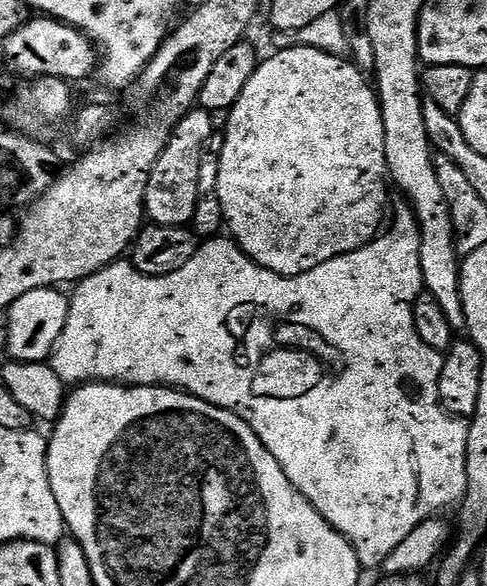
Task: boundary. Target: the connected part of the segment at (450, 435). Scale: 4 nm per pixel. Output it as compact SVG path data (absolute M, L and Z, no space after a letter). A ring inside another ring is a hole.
M400 201L400 204L396 207L396 212L393 215L391 212L390 222L387 226L381 230L380 234L372 242L367 243L362 249L351 251L342 257L334 257L334 261L326 261L301 275L279 275L273 271L267 271L265 267L259 267L238 246L235 239L231 237L208 237L197 246L194 257L190 257L190 261L186 261L186 265L182 265L182 269L178 269L178 273L170 273L162 277L150 277L149 275L143 275L131 261L117 261L108 267L104 267L98 273L94 273L89 279L83 280L73 291L76 292L71 292L70 295L68 316L66 317L66 325L62 329L62 337L58 337L50 360L50 366L54 369L54 373L58 373L58 377L64 384L83 385L89 381L95 381L97 383L114 383L130 387L175 387L179 390L187 391L189 395L198 397L210 405L221 407L230 413L234 413L239 419L246 421L246 425L250 425L250 429L254 429L254 433L262 441L262 445L266 445L266 449L272 454L274 461L278 461L278 465L282 465L282 469L286 473L286 477L294 485L294 489L298 489L298 493L302 493L302 497L306 497L306 501L310 501L310 505L314 505L314 509L318 509L318 513L322 513L322 517L339 535L344 535L346 541L350 541L350 545L356 551L356 556L365 568L379 568L386 561L386 557L390 557L390 553L394 553L394 549L398 549L398 545L402 545L402 541L406 541L406 537L410 537L410 533L414 533L414 529L418 525L422 525L422 521L439 516L444 513L447 507L454 506L453 508L455 508L467 493L466 445L468 444L469 420L448 414L440 404L438 381L442 373L444 355L441 352L430 349L430 345L426 345L426 341L422 341L422 337L418 337L418 329L414 329L414 301L424 291L424 278L422 277L422 261L420 260L420 226L416 220L416 212L412 210L407 202Z

